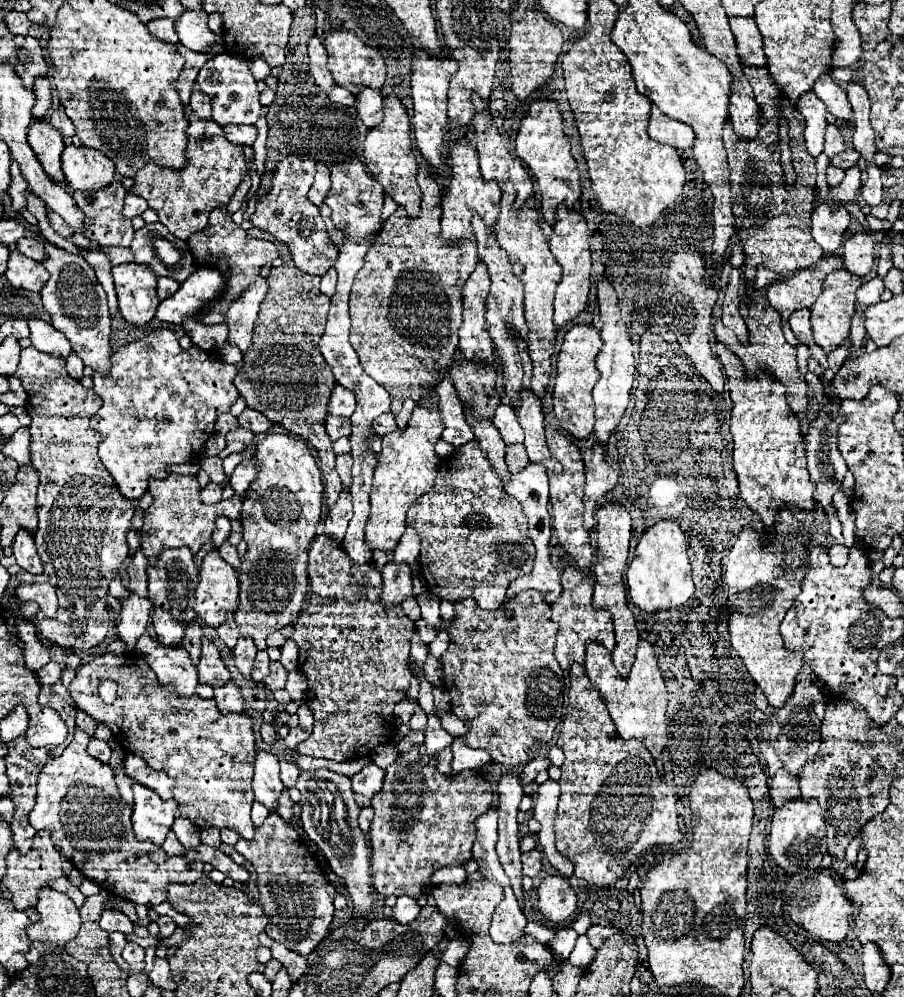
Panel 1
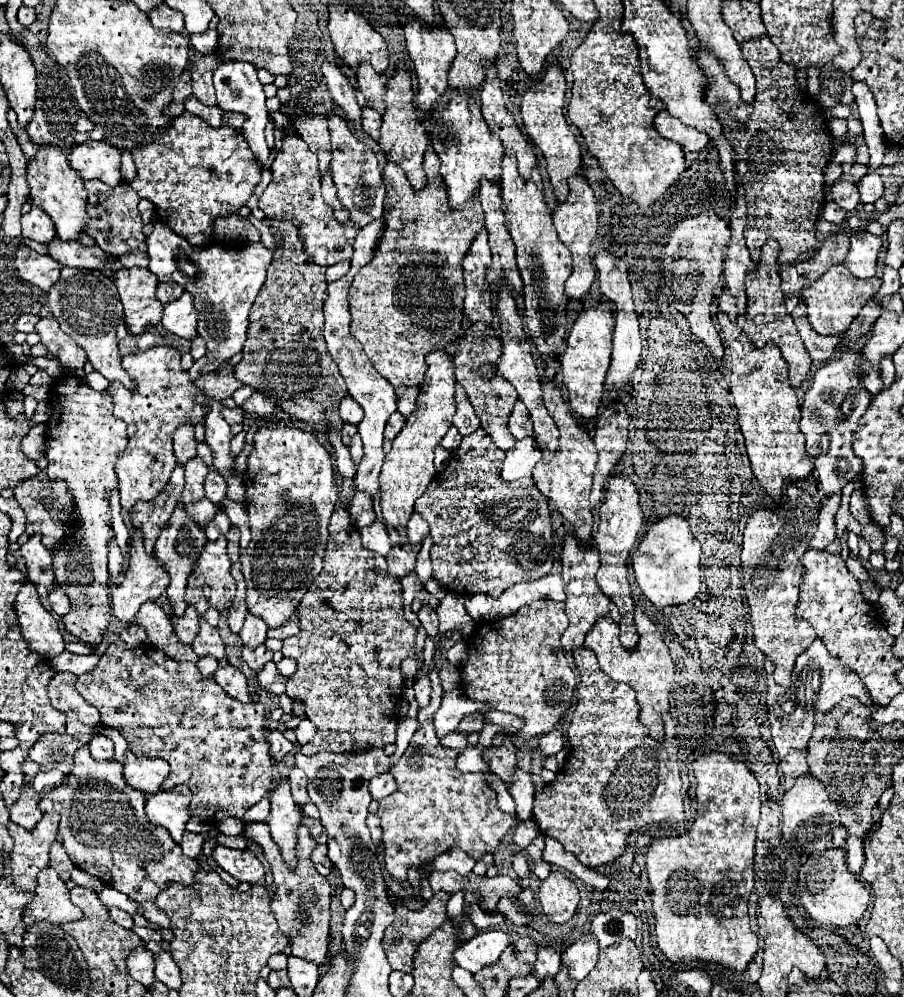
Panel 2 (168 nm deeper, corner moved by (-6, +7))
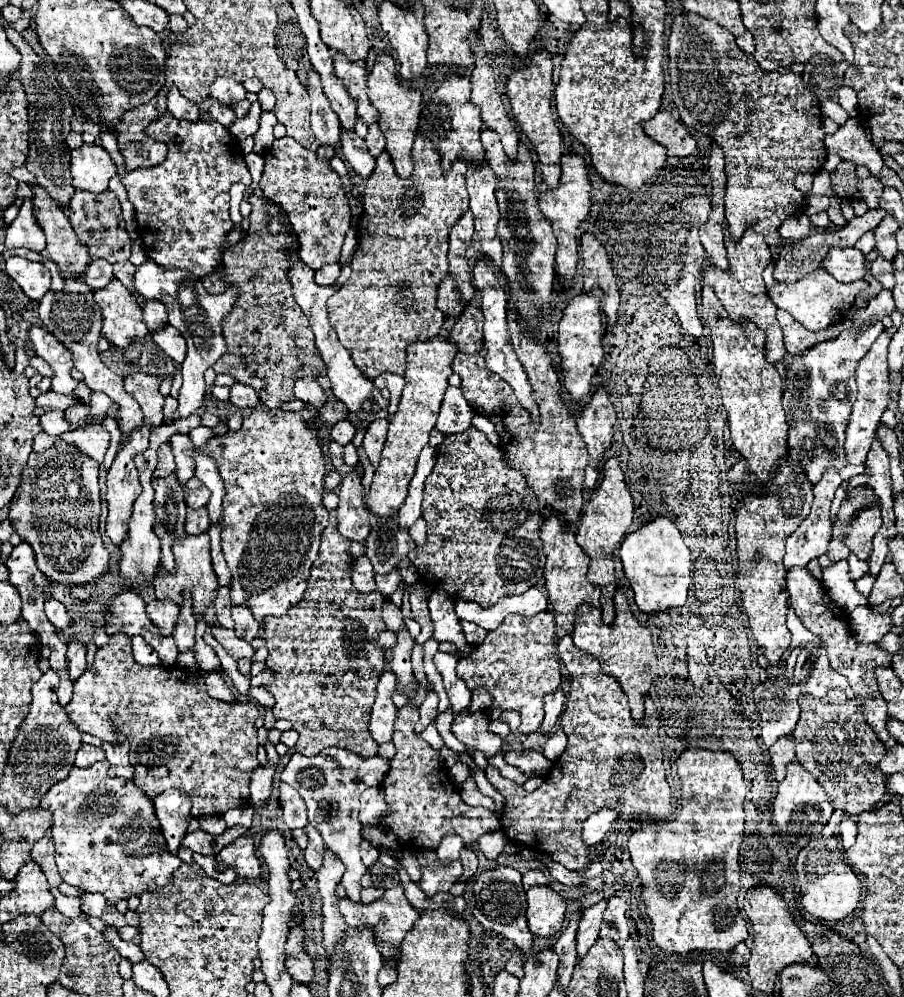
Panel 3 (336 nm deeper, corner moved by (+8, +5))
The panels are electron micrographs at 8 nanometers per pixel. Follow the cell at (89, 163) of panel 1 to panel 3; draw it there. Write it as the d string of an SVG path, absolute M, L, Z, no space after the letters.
M83 145L71 151L71 175L75 189L103 193L117 167L109 153L99 145Z

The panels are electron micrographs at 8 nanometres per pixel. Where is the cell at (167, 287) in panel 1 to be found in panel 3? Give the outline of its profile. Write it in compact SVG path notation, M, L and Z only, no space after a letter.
M145 303L143 307L143 321L149 333L155 333L167 325L167 311L161 305L163 303Z

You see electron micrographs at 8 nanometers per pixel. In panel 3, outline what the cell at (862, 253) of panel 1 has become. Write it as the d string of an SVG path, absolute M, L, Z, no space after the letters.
M831 247L825 255L821 267L831 273L841 283L851 283L863 279L865 275L865 255L855 247Z

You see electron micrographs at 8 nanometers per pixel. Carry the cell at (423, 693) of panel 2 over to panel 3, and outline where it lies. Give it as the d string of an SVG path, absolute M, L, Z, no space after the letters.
M403 627L397 633L397 643L393 647L393 659L391 659L391 667L397 675L399 683L411 683L413 681L413 671L411 671L411 649L413 649L415 641L409 635L407 627Z

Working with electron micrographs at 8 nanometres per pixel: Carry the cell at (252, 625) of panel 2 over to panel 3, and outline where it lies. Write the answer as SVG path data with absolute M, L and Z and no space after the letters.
M241 605L241 607L233 607L231 611L233 621L235 621L235 633L245 639L245 641L253 641L257 637L259 631L259 623L255 621L255 617L251 615L249 607Z

